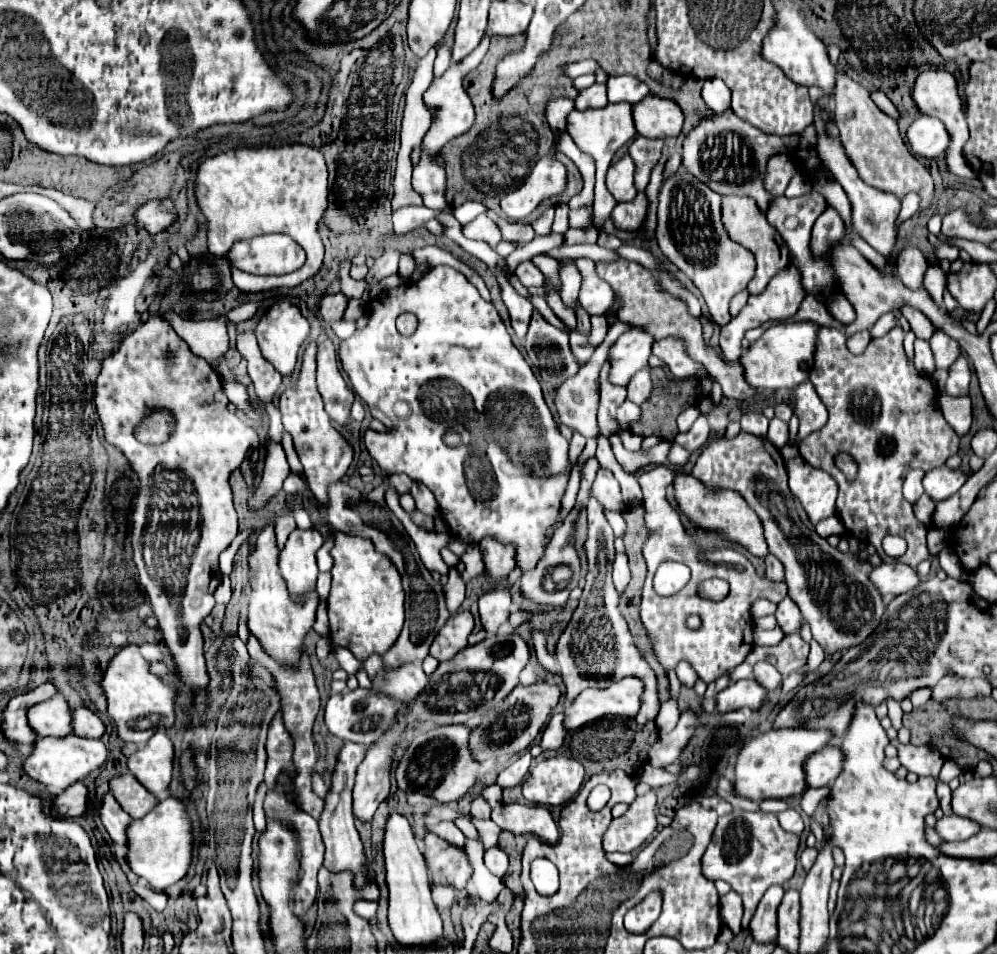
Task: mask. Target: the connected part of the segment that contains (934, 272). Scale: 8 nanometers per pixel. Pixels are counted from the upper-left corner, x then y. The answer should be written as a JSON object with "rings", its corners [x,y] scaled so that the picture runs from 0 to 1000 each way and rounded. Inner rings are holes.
{"rings":[[[933,277],[929,291],[927,291],[927,302],[933,308],[933,312],[945,321],[945,306],[947,306],[947,285],[941,277]]]}

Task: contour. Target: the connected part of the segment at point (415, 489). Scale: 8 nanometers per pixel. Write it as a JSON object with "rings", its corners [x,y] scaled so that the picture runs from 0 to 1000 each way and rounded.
{"rings":[[[414,505],[412,519],[416,524],[419,536],[432,542],[436,542],[440,539],[438,525],[434,517],[426,508]]]}

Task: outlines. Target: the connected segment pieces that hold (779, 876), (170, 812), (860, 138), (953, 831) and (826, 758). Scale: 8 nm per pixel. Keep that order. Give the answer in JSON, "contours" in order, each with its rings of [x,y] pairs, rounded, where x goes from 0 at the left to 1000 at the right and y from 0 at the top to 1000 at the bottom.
{"contours":[[[[732,851],[720,860],[714,883],[704,899],[704,910],[708,920],[726,922],[734,929],[736,935],[744,939],[746,945],[746,964],[744,973],[750,975],[750,969],[756,960],[756,954],[764,937],[774,927],[786,927],[796,918],[798,897],[802,889],[802,876],[788,872],[778,853],[766,851]]],[[[166,834],[158,841],[158,845],[144,857],[132,860],[128,868],[128,887],[130,893],[126,897],[130,910],[140,920],[146,920],[148,927],[156,933],[169,931],[183,922],[189,916],[193,904],[193,860],[185,847],[185,843],[175,836]]],[[[843,75],[839,82],[837,105],[839,105],[837,126],[843,136],[843,147],[847,151],[851,166],[859,174],[863,187],[881,199],[899,203],[903,210],[911,202],[917,201],[925,208],[925,220],[933,218],[937,210],[935,184],[931,176],[923,172],[919,164],[915,164],[913,157],[909,155],[909,149],[901,136],[901,128],[885,119],[885,115],[877,111],[873,96],[861,86],[857,86],[849,75]]],[[[947,855],[939,864],[939,872],[949,883],[969,881],[969,878],[981,874],[981,870],[983,870],[983,866],[979,862],[973,862],[973,857],[965,857],[965,855]]],[[[828,782],[826,786],[820,786],[814,790],[808,801],[808,820],[812,826],[822,826],[822,824],[832,824],[841,811],[845,809],[845,790],[841,782]]]]}

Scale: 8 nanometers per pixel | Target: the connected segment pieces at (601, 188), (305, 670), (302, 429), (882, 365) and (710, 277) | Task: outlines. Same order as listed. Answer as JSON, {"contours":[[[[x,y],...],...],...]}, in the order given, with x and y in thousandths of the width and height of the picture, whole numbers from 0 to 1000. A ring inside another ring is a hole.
{"contours":[[[[622,107],[622,109],[610,109],[608,113],[602,115],[576,115],[570,122],[570,138],[576,145],[576,149],[590,159],[596,168],[598,168],[597,196],[595,210],[596,234],[600,240],[599,256],[603,259],[620,261],[624,257],[624,253],[605,240],[605,235],[618,216],[619,212],[610,201],[607,192],[608,178],[612,174],[614,164],[620,159],[620,155],[624,155],[630,147],[638,145],[638,132],[636,132],[636,124],[634,124],[634,109],[630,107]]],[[[251,664],[247,678],[250,687],[273,706],[275,721],[283,730],[285,759],[287,759],[287,765],[295,771],[295,803],[299,807],[299,811],[297,811],[297,830],[299,830],[297,836],[303,843],[305,851],[309,851],[315,860],[321,860],[323,849],[325,849],[325,836],[321,836],[313,828],[313,811],[317,809],[317,799],[319,799],[315,778],[313,778],[313,759],[315,759],[315,753],[317,753],[317,746],[319,746],[319,740],[321,740],[321,730],[319,730],[319,723],[317,723],[317,717],[315,717],[315,706],[313,706],[313,700],[311,700],[311,694],[309,694],[309,686],[305,686],[305,690],[301,694],[303,698],[287,700],[287,698],[281,698],[277,692],[263,681],[261,673],[253,664]]],[[[311,356],[307,367],[305,367],[305,377],[303,377],[303,390],[297,398],[297,405],[289,407],[281,415],[281,432],[283,432],[283,442],[287,453],[293,457],[295,470],[299,474],[299,480],[305,488],[305,497],[309,501],[313,518],[319,522],[319,526],[327,532],[329,530],[329,509],[333,505],[339,505],[345,501],[351,484],[353,484],[353,468],[351,463],[335,449],[331,436],[325,430],[323,415],[317,407],[317,358]]],[[[899,342],[887,354],[873,356],[869,369],[859,373],[849,365],[849,354],[843,346],[822,344],[820,358],[818,358],[820,369],[816,373],[812,400],[816,403],[822,419],[826,421],[826,426],[830,430],[830,442],[820,453],[808,457],[804,461],[800,474],[808,484],[812,484],[814,488],[818,488],[822,493],[828,493],[841,505],[843,516],[841,516],[839,535],[841,535],[841,541],[845,543],[849,556],[857,564],[875,570],[887,589],[895,589],[895,585],[889,583],[889,579],[885,577],[885,564],[891,560],[901,560],[901,562],[909,564],[909,568],[911,568],[911,577],[909,577],[909,581],[905,581],[901,585],[901,589],[907,589],[907,591],[919,595],[925,587],[937,587],[939,583],[935,583],[929,574],[929,556],[931,553],[917,541],[915,528],[905,520],[905,505],[915,491],[925,491],[931,495],[935,491],[945,488],[955,476],[961,474],[963,457],[947,440],[943,426],[941,426],[941,411],[939,411],[935,398],[921,392],[919,386],[911,379],[905,356],[907,356],[905,344]],[[841,474],[851,474],[861,484],[859,505],[853,507],[849,503],[849,499],[839,491],[837,478]]],[[[682,176],[664,193],[660,205],[658,252],[664,266],[704,306],[714,335],[728,342],[728,338],[732,338],[732,314],[756,291],[758,275],[752,262],[730,249],[722,231],[722,203]],[[708,283],[716,283],[716,287],[708,287]]]]}

